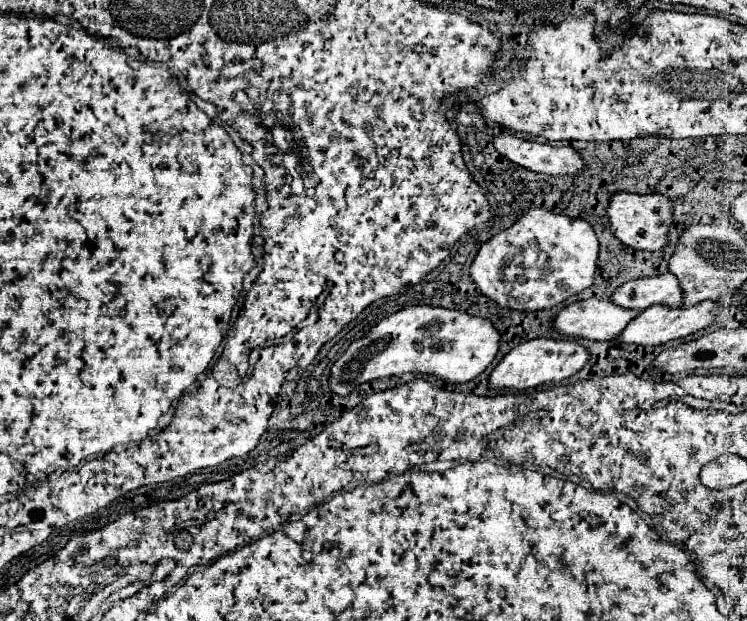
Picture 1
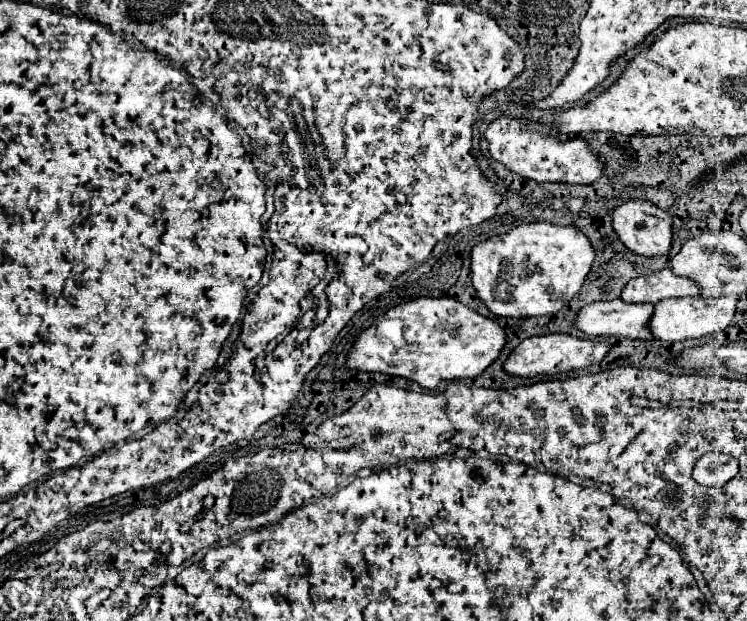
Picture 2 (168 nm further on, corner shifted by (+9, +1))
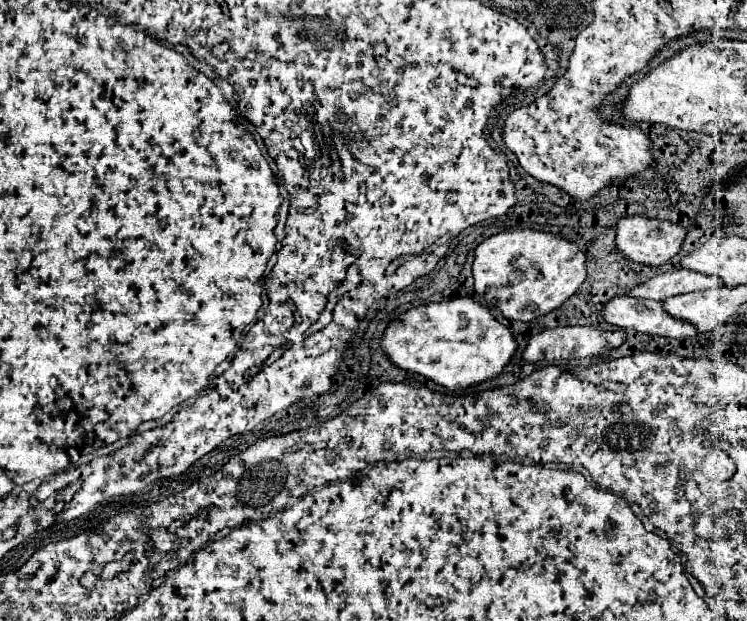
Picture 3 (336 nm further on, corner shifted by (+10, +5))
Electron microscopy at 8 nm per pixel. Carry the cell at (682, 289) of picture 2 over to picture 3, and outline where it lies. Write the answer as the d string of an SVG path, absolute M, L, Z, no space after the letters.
M670 270L666 274L654 276L652 280L636 286L630 290L630 296L642 298L642 300L666 300L670 296L688 294L696 290L710 290L710 288L722 288L724 282L714 276L698 274L692 270Z

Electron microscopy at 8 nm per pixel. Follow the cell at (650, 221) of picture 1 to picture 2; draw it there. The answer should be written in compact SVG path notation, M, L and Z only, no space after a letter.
M629 200L617 206L611 214L613 230L617 232L619 240L635 254L641 256L661 256L667 254L671 248L671 216L667 210L661 210L657 204L649 200Z

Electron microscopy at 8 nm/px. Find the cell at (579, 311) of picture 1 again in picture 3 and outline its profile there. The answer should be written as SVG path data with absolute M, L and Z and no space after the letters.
M632 296L612 298L604 306L604 320L618 328L634 328L642 334L668 336L668 338L688 338L696 336L698 328L680 318L670 318L662 302L646 302Z

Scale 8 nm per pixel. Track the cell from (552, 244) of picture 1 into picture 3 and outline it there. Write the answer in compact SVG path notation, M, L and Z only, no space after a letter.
M510 230L490 236L474 250L474 288L508 320L530 322L564 304L586 280L586 256L574 242L538 230Z

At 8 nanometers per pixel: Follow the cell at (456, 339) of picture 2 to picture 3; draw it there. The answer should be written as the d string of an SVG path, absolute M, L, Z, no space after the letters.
M452 298L442 300L436 304L424 304L418 308L412 308L404 314L404 326L390 326L382 338L382 348L388 354L388 358L402 370L416 372L424 378L430 378L450 392L462 392L468 386L482 384L484 380L492 380L500 376L504 366L512 360L518 344L510 332L508 326L500 324L486 306L472 298Z

